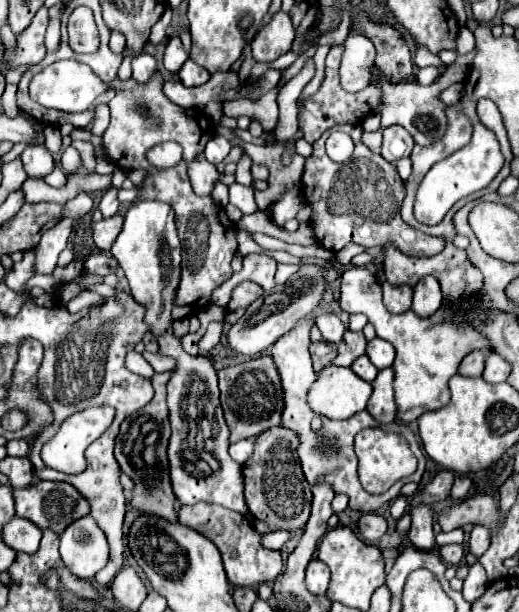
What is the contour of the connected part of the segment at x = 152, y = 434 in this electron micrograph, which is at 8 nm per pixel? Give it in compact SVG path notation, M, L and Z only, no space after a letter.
M172 372L154 374L152 386L156 390L154 398L138 412L128 416L116 438L114 456L120 464L120 470L134 480L134 488L130 494L130 506L142 514L154 514L168 522L176 522L176 496L172 492L170 472L168 472L168 440L170 440L170 424L168 424L168 404L166 404L166 384Z

